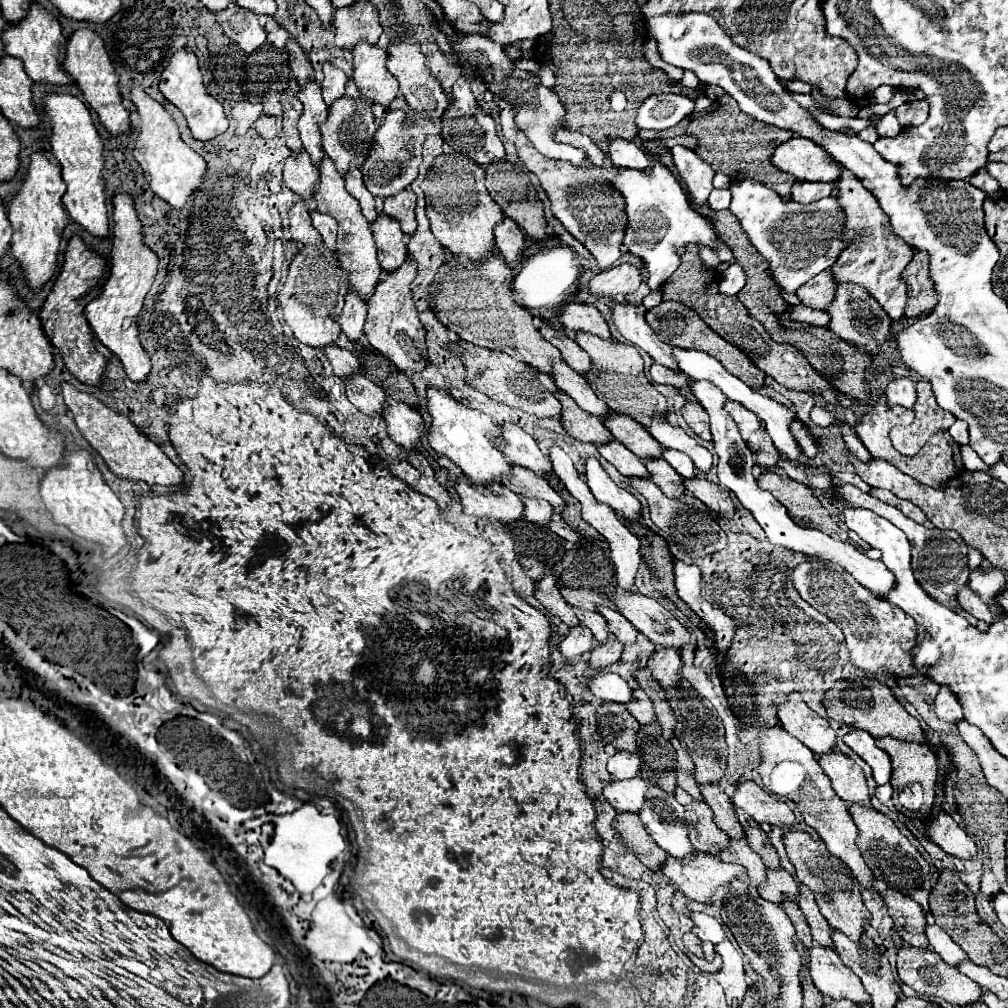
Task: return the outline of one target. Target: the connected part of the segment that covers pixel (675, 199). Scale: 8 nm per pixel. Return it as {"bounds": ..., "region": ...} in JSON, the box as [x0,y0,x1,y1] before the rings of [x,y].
{"bounds":[601,157,719,289],"region":[[[651,157],[649,171],[633,171],[627,167],[601,167],[601,173],[609,183],[613,183],[615,191],[621,193],[625,199],[625,215],[627,215],[627,229],[623,243],[629,249],[629,253],[641,257],[645,261],[649,279],[647,285],[651,289],[659,289],[667,277],[675,271],[675,251],[679,247],[685,247],[687,243],[699,243],[699,255],[705,263],[705,267],[713,269],[719,265],[717,255],[709,249],[715,245],[715,231],[711,223],[697,213],[689,203],[683,187],[673,177],[673,173],[663,165],[661,159]]]}

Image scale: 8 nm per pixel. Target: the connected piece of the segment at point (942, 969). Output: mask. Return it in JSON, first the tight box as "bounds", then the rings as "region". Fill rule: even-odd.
{"bounds":[897,947,983,1007],"region":[[[901,947],[897,953],[897,973],[899,979],[913,987],[919,995],[925,997],[939,997],[955,1007],[969,1007],[969,1003],[979,1003],[983,989],[973,983],[967,975],[961,975],[957,967],[947,965],[935,951],[929,949],[913,949],[913,947]]]}

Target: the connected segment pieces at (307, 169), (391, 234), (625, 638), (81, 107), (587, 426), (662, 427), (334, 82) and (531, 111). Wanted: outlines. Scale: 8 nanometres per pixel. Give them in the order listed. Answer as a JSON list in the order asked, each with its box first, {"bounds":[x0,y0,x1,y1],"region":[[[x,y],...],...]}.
[{"bounds":[283,151,319,199],"region":[[[301,151],[287,157],[283,167],[283,181],[301,199],[313,199],[313,195],[317,193],[319,175],[317,175],[317,169],[311,165],[309,153]]]},{"bounds":[371,213,407,273],"region":[[[379,213],[377,221],[371,225],[377,253],[379,253],[379,265],[385,273],[395,271],[401,267],[401,263],[407,261],[407,245],[403,243],[403,231],[395,219],[389,219],[385,213]]]},{"bounds":[597,607,639,645],"region":[[[597,607],[597,611],[607,619],[611,633],[613,633],[623,645],[633,645],[633,643],[637,643],[639,631],[637,631],[637,627],[633,627],[633,623],[629,623],[629,619],[621,617],[619,611],[613,611],[613,609],[607,609],[607,607]]]},{"bounds":[43,91,109,237],"region":[[[53,91],[45,93],[43,107],[51,127],[49,143],[53,147],[53,155],[61,165],[61,177],[67,187],[63,195],[63,205],[69,217],[81,223],[89,233],[97,237],[107,237],[109,221],[107,221],[107,207],[105,207],[105,193],[103,193],[105,185],[101,179],[103,143],[95,131],[89,109],[81,99],[77,99],[71,93],[53,93]]]},{"bounds":[557,391,613,445],"region":[[[557,391],[557,399],[563,405],[563,427],[567,429],[567,433],[579,441],[587,441],[587,443],[595,443],[605,445],[609,441],[613,441],[613,437],[609,435],[609,429],[603,425],[601,419],[585,413],[581,407],[577,407],[577,403],[573,403],[573,399],[569,399],[569,395],[565,395],[563,391]]]},{"bounds":[647,419,713,471],"region":[[[655,419],[647,431],[667,449],[677,449],[677,451],[683,451],[687,453],[691,459],[695,459],[695,465],[699,471],[709,471],[711,469],[711,463],[713,463],[713,455],[709,453],[709,449],[705,449],[697,439],[689,437],[681,427],[675,427],[671,425],[669,421],[661,421],[661,419]]]},{"bounds":[321,63,347,107],"region":[[[325,63],[323,65],[323,83],[321,83],[321,89],[323,89],[323,99],[327,103],[327,107],[333,105],[333,101],[341,99],[345,95],[345,83],[347,83],[347,77],[341,69]]]},{"bounds":[429,17,589,169],"region":[[[431,17],[429,21],[429,29],[437,39],[437,45],[441,49],[441,53],[451,59],[457,65],[465,65],[469,73],[475,73],[477,79],[493,93],[493,95],[501,95],[505,99],[509,99],[511,107],[515,109],[515,119],[517,125],[525,131],[525,135],[529,137],[529,141],[535,145],[535,149],[545,155],[545,157],[553,157],[553,159],[561,159],[561,161],[569,161],[575,167],[585,167],[589,169],[589,161],[585,159],[585,151],[571,147],[569,143],[559,143],[553,139],[553,135],[557,135],[559,129],[565,129],[565,107],[559,101],[557,93],[551,91],[549,87],[541,85],[539,77],[535,73],[529,71],[521,71],[517,69],[515,61],[507,55],[505,47],[501,47],[501,43],[493,43],[493,39],[489,39],[489,35],[485,33],[477,33],[477,35],[461,35],[461,31],[457,31],[445,17]]]}]

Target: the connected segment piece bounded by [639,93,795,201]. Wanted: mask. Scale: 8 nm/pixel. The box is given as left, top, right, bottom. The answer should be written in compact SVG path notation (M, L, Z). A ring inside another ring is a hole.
M723 95L717 101L711 103L709 109L693 115L691 119L683 119L681 123L677 123L671 129L665 131L639 131L641 139L659 139L659 137L675 137L675 135L693 135L697 139L697 147L695 153L705 159L715 171L725 173L727 177L731 177L731 181L745 181L745 179L753 179L753 181L761 181L765 187L771 187L773 191L777 191L781 195L781 199L791 201L789 199L789 191L795 183L795 177L789 173L779 171L777 167L773 167L769 163L769 155L773 155L773 149L787 141L793 133L785 131L785 129L777 129L773 125L765 125L749 115L745 115L737 101L731 99L731 95Z

